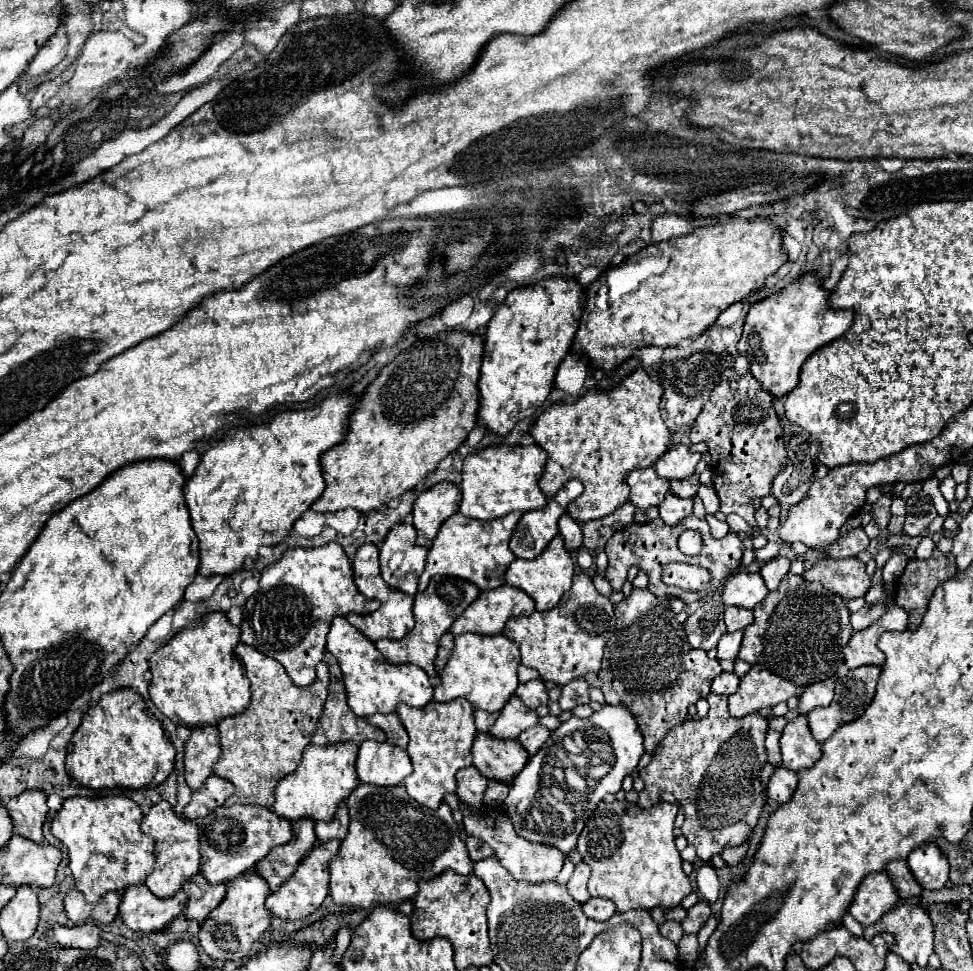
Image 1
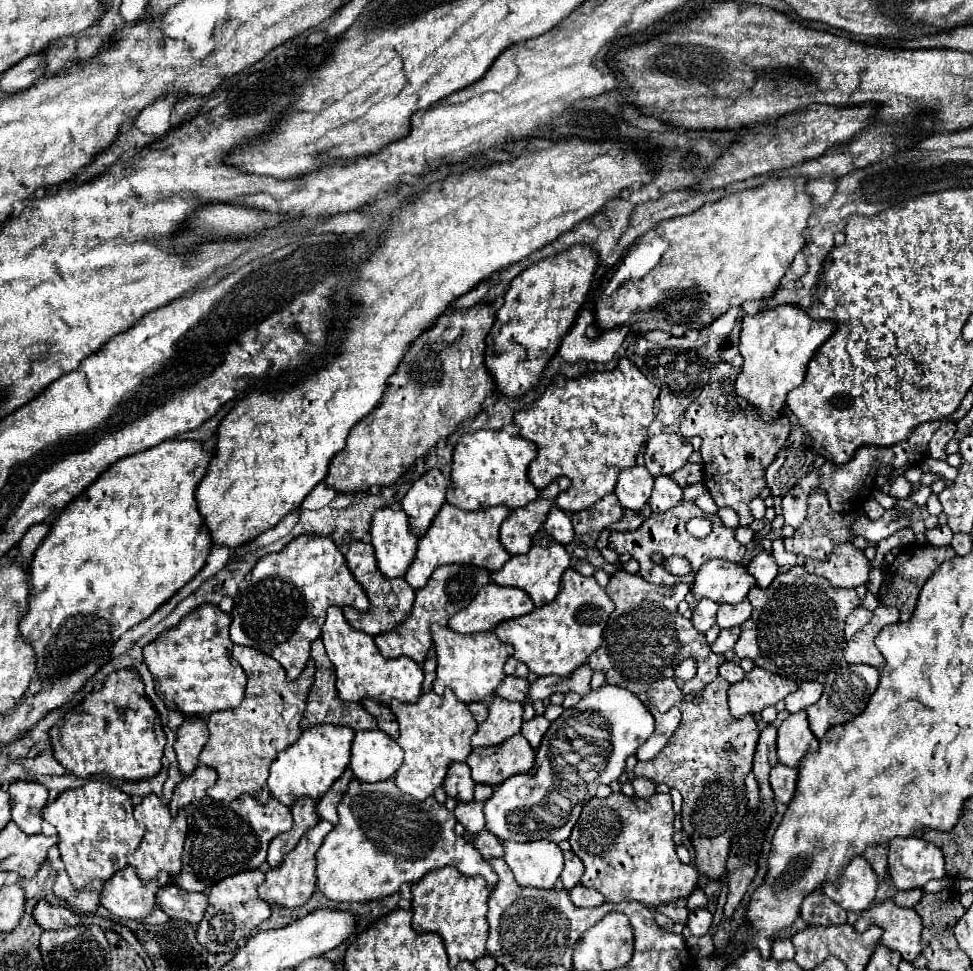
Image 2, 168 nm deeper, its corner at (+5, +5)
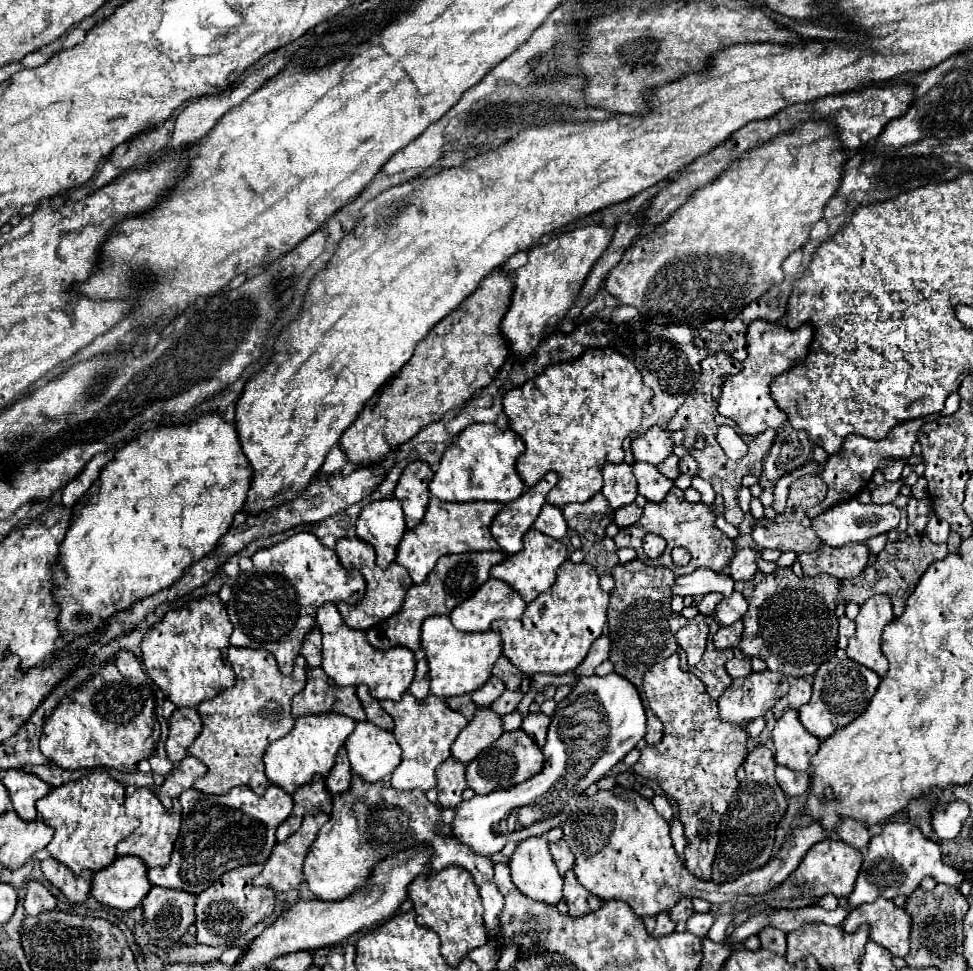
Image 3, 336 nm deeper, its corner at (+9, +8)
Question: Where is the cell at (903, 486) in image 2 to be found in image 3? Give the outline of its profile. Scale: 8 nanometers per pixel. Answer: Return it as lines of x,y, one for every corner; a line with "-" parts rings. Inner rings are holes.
893,462
893,464
889,464
885,470
883,470
883,476
885,476
885,480
887,482
895,482
895,480
899,480
901,478
901,472
903,472
903,462

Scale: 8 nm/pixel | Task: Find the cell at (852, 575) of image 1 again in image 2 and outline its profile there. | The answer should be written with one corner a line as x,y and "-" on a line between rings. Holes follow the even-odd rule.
843,543
831,551
827,561
807,559
805,569
829,579
829,583
835,587
859,587
867,583
871,565
861,549
857,549
853,543

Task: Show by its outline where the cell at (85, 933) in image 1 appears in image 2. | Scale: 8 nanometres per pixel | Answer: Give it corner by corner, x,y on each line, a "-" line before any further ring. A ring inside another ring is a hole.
45,899
37,901
37,905
33,909
33,917
41,929
61,929
65,925
79,923
79,917
73,911
69,911
67,907
55,907
55,905
47,903

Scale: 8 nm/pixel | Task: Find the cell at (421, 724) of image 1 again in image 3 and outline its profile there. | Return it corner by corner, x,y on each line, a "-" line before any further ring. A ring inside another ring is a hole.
405,692
399,702
381,700
381,706
393,718
393,722
395,722
393,736
403,750
403,760
391,774
393,788
423,790
423,792
435,788
437,786
435,768
451,756
449,748
451,748
453,740
457,738
457,734
469,724
469,720
463,714
447,708
447,702
433,694
429,694
429,698
425,698
425,700
415,700
415,696

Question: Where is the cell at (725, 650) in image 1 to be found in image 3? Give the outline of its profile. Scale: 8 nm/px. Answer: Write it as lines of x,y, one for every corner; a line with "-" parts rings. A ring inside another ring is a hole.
741,620
729,626
721,626
717,630
717,634
713,636
713,644
717,648
737,648
739,640
741,640
741,632
743,632
743,624

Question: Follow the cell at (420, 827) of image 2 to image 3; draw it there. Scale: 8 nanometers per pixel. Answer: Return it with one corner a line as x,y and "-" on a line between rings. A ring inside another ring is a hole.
353,776
351,780
351,788
347,790
347,794
339,794
333,798
333,810
329,816
329,822
319,830
315,842
309,848
309,854
305,858
305,866
303,866
303,874
307,880
309,890
323,900
343,900
347,896
351,896
353,892
361,890
367,886
367,880
373,874
373,868
385,860
387,856
397,856
399,852
405,852
413,846
427,846
427,850
431,852
431,868
433,872
443,870
447,866
461,866
465,870
469,870
475,878
475,884
479,886
479,894
483,900
483,908
485,908
485,926
487,932
491,936
497,934
497,924
499,924
499,912
503,910
503,896
497,890
495,882
493,882
493,864
489,858
479,856
473,848
469,848
467,844
463,844
459,838
455,836
443,836
437,832
437,824
441,824
441,814
439,814
439,806
429,802
427,796
423,792
403,792
391,786
389,778
383,778
381,782
367,782
361,776

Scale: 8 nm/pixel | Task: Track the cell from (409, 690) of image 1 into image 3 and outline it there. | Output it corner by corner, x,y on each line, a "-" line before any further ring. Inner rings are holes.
327,602
317,610
317,624
323,634
323,670
337,686
367,684
371,696
377,700
399,700
407,692
415,674
415,654
411,650
399,646
381,652
373,648
363,630
353,630
343,622
333,602

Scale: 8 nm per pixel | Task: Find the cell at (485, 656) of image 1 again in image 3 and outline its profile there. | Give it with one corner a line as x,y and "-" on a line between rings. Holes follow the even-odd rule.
449,616
427,618
421,626
421,644
429,662
431,694
439,698
451,698
479,690
491,678
491,670
503,654
501,636
497,632
461,632
453,628

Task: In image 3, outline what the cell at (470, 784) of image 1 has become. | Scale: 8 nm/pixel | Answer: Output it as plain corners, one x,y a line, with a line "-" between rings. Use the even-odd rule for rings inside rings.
447,758
437,768
437,792
439,792
439,804
443,808
457,808
463,800
461,794
467,788
465,782
465,764
457,762
455,758

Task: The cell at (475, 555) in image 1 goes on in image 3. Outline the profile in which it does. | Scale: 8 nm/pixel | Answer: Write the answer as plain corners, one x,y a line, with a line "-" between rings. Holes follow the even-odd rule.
433,496
427,506
425,518
419,522
419,526
405,532
401,546
397,548
395,562
409,570
411,580
415,584
421,584
443,554
499,550
499,544
495,544
489,528
495,516
501,512
501,508
503,506
499,502
461,502
459,504
459,502
443,502

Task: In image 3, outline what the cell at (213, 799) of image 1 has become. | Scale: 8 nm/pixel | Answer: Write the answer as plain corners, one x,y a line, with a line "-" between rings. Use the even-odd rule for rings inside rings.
187,756
185,760
181,760
179,766
173,768
173,772
165,778
163,786
159,788
161,804
165,808
171,808
171,800
179,798
183,790
189,790
197,778
205,776
205,772
207,772
207,766
201,760
193,756

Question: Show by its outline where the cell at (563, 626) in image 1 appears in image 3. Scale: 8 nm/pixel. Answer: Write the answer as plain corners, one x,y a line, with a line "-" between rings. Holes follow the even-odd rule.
567,560
557,572
555,584
539,594
517,620
495,620
491,630
503,638
503,654
523,674
533,676
537,672
565,674
579,666
587,656
591,644
607,628
609,594
601,590
595,568
587,562
573,564

